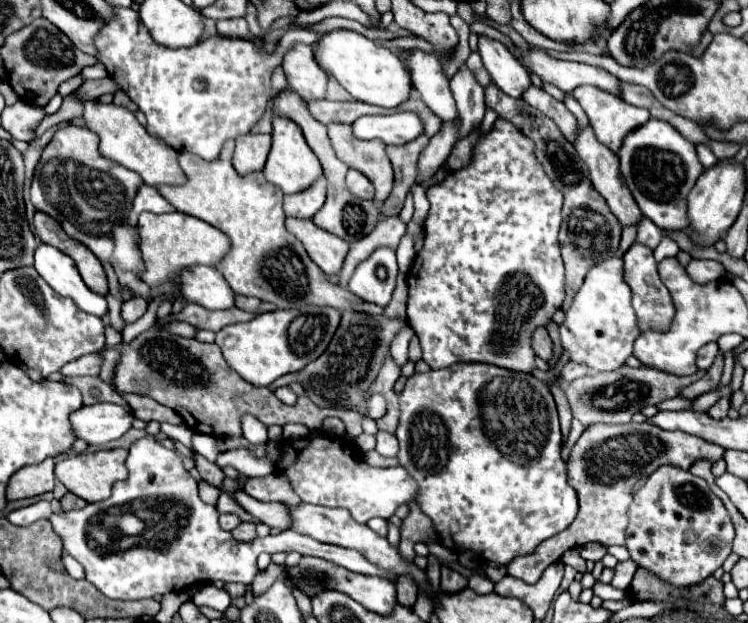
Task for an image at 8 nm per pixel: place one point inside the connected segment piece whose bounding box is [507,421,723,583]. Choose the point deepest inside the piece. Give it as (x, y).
(603, 466)

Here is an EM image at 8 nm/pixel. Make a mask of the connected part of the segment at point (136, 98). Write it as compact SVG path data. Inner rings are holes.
M113 9L117 17L95 35L95 47L99 49L99 61L107 67L109 77L119 85L123 93L129 95L133 103L145 113L147 117L147 133L157 137L159 141L167 143L169 147L177 151L189 151L199 155L205 161L213 161L219 157L219 151L227 139L235 139L237 135L249 133L253 125L263 117L269 99L273 97L271 87L271 73L277 65L281 65L281 59L289 47L295 43L317 43L315 33L311 31L289 31L275 47L273 53L267 53L265 47L257 47L251 41L241 39L225 39L219 35L205 37L195 47L179 47L169 49L153 41L149 29L141 23L137 11L133 9Z

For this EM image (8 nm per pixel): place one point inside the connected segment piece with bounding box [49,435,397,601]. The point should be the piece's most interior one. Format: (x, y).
(179, 543)

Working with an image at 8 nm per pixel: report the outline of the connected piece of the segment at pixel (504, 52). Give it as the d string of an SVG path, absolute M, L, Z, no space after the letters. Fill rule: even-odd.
M479 35L479 55L495 85L509 97L521 97L531 79L511 51L501 41Z

